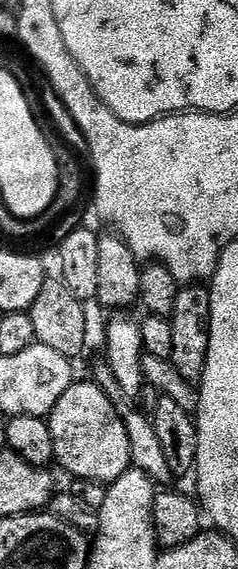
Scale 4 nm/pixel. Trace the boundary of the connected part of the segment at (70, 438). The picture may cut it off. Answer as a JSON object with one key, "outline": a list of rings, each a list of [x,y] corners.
{"outline":[[[72,382],[71,387],[65,389],[65,393],[51,410],[49,422],[54,462],[60,463],[68,471],[68,476],[110,485],[131,467],[129,439],[125,437],[123,419],[114,402],[101,390],[98,383]]]}

